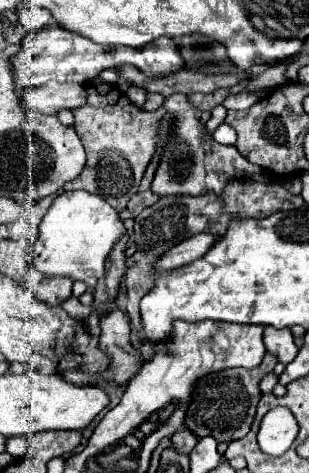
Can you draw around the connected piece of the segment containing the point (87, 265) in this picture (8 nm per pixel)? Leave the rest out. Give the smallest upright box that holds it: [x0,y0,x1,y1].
[23,191,125,287]

